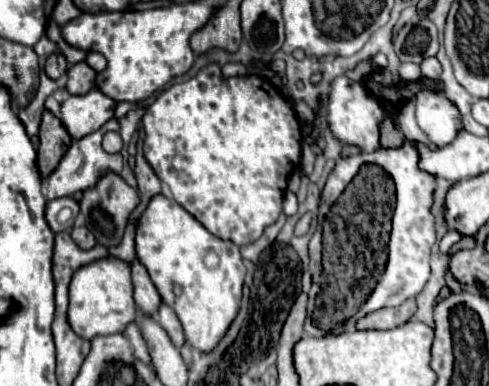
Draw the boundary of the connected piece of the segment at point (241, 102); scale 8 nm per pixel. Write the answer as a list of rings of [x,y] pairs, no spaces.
[[[208,65],[204,67],[194,79],[186,81],[186,83],[176,83],[170,89],[166,89],[164,93],[160,93],[160,97],[146,109],[144,117],[144,155],[148,159],[148,163],[152,165],[154,173],[170,187],[174,201],[178,201],[194,219],[198,219],[212,235],[220,237],[220,239],[228,239],[236,245],[248,245],[252,241],[256,241],[262,231],[276,223],[278,215],[282,213],[282,197],[288,185],[288,177],[292,175],[292,171],[300,165],[300,145],[302,145],[302,131],[300,131],[300,123],[296,119],[294,109],[290,107],[290,103],[260,75],[244,75],[244,77],[230,77],[230,79],[222,79],[220,77],[220,67],[218,65]]]

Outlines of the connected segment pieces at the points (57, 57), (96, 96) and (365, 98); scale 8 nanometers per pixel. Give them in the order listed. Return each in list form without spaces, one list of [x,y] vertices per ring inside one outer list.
[[[54,53],[54,55],[48,57],[48,61],[46,61],[46,75],[48,75],[50,79],[58,81],[66,71],[68,71],[68,63],[66,63],[64,55]]]
[[[94,87],[86,95],[70,95],[60,107],[60,121],[72,139],[82,139],[112,119],[114,107],[116,101],[110,101],[110,97]]]
[[[338,77],[332,83],[330,103],[328,103],[328,123],[332,133],[350,145],[360,145],[362,151],[374,151],[380,145],[380,123],[386,117],[386,111],[382,109],[380,101],[368,93],[358,81],[352,81],[348,77]]]

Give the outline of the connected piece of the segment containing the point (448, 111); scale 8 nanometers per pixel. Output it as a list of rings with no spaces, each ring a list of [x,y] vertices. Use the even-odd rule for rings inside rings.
[[[422,89],[418,93],[418,123],[438,147],[454,141],[454,137],[462,129],[456,105],[448,101],[442,91],[434,93],[428,89]]]

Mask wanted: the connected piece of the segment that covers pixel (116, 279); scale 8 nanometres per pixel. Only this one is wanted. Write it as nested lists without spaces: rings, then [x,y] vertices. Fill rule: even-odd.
[[[116,257],[100,259],[78,269],[70,283],[70,307],[68,325],[72,331],[84,339],[94,339],[96,335],[122,333],[128,323],[136,319],[136,303],[132,297],[130,265]]]

